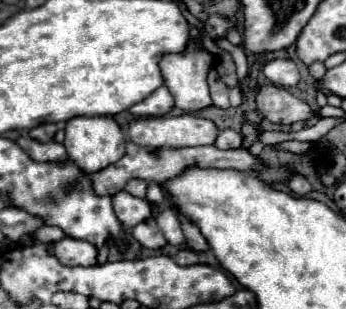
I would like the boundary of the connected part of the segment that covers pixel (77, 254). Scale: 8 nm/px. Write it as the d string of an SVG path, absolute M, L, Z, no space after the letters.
M65 237L57 243L53 243L51 251L61 259L61 263L65 265L97 265L97 247L87 243L87 241L81 241L81 239L71 239L71 237Z

